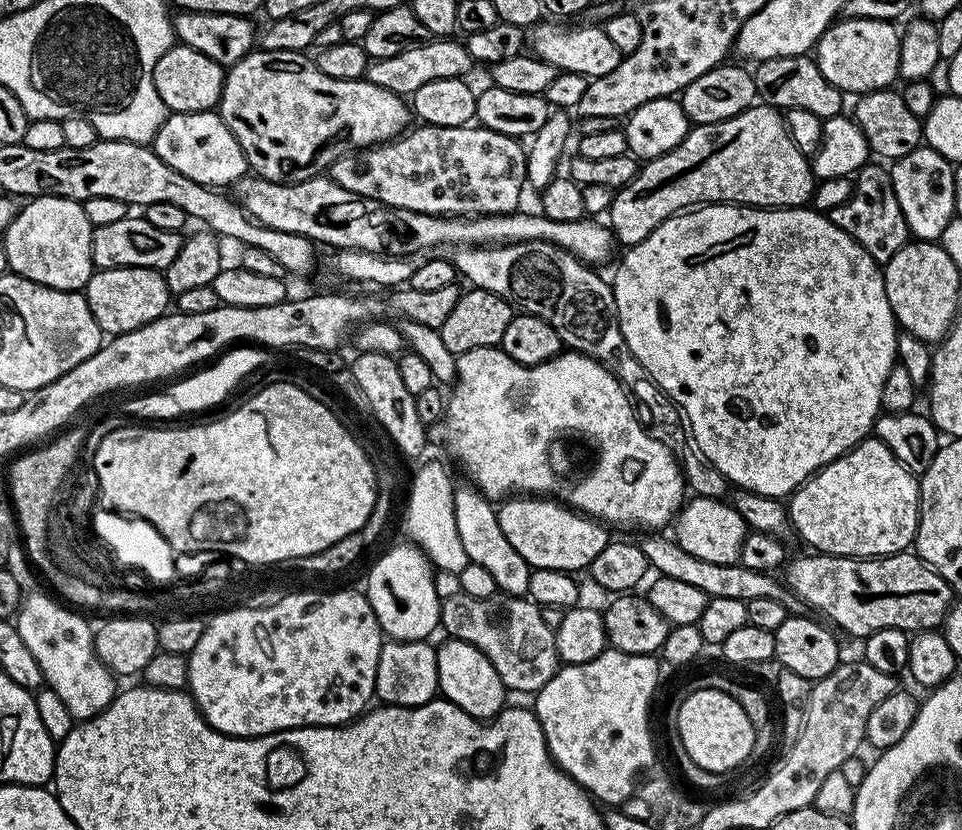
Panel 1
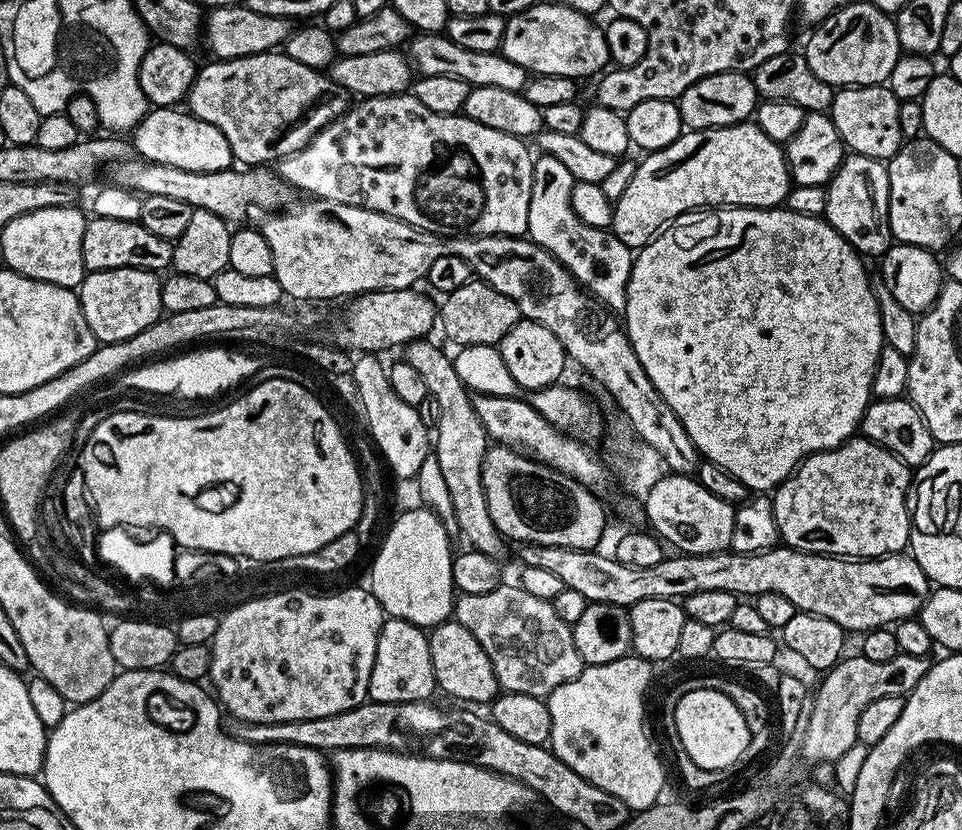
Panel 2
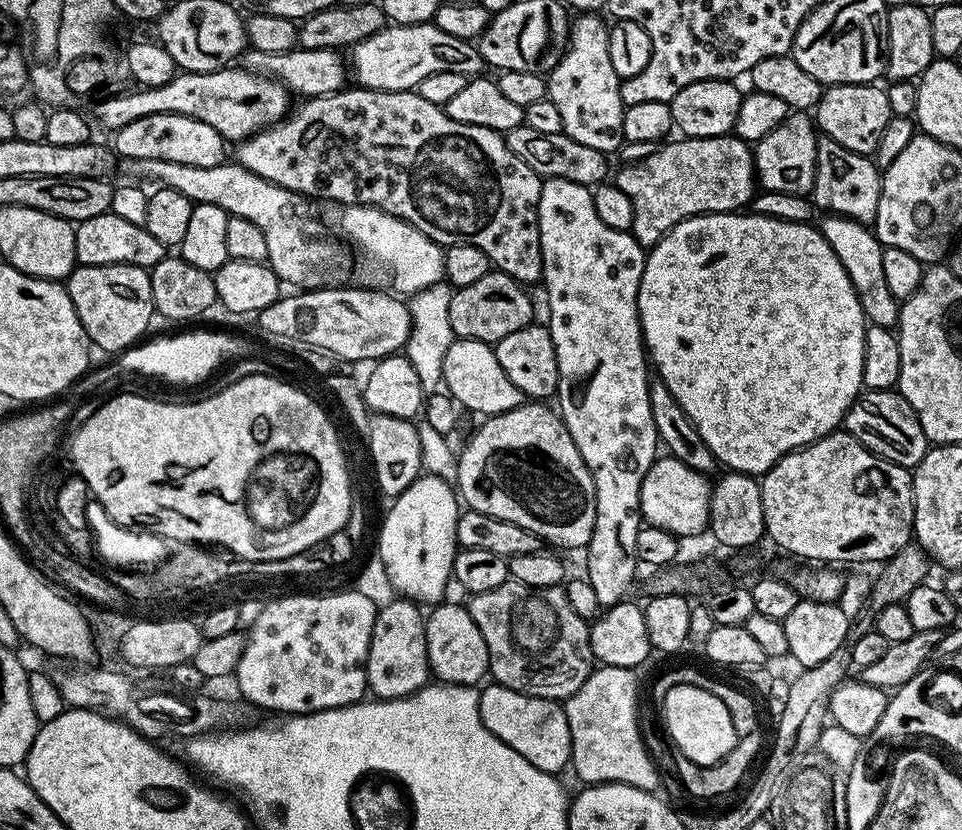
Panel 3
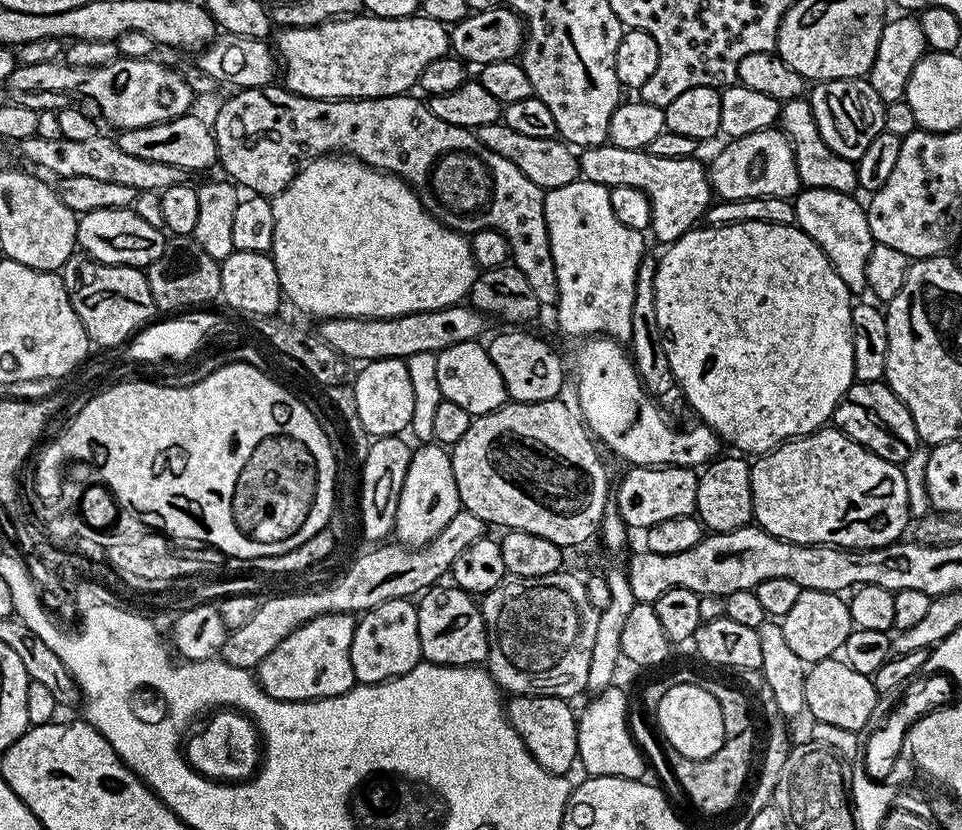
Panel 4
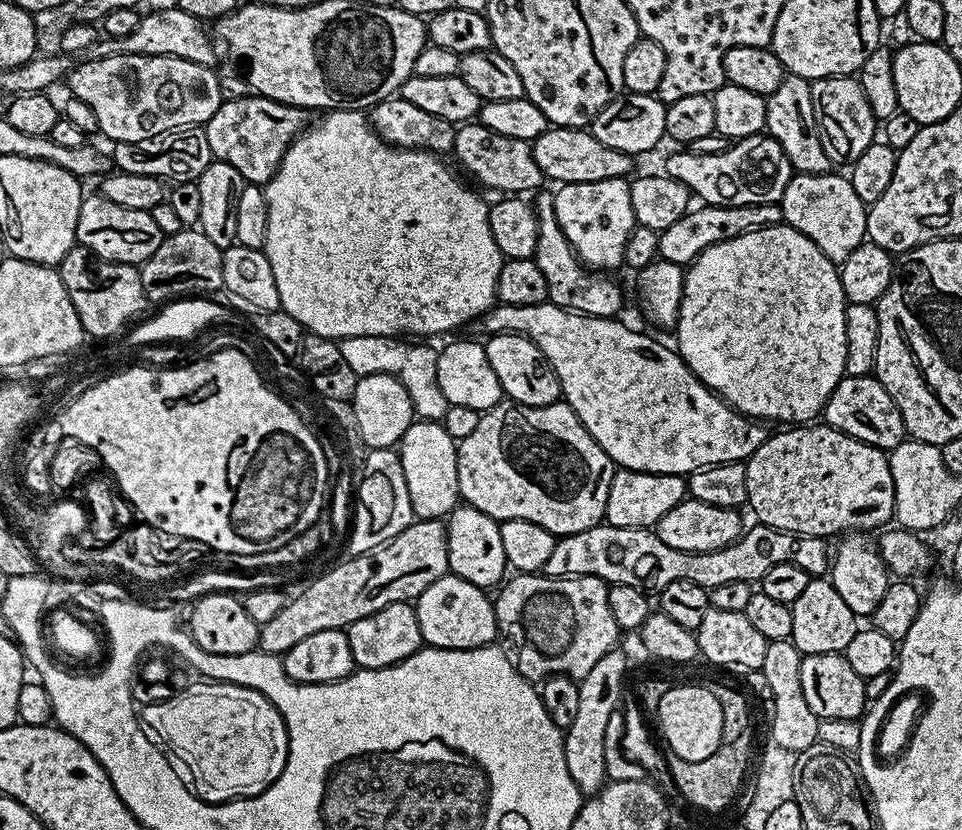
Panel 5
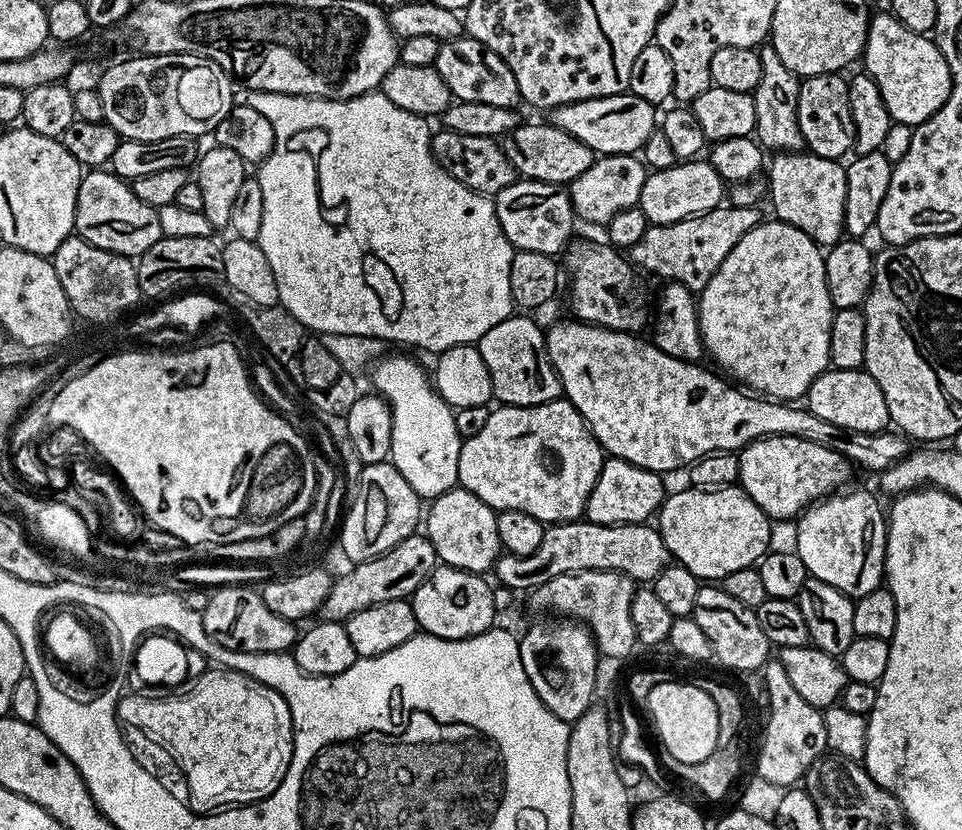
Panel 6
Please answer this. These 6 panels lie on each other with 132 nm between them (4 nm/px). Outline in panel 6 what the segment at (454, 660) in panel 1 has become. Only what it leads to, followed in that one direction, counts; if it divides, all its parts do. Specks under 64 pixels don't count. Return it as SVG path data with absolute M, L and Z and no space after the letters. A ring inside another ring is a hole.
M436 567L410 597L417 625L427 635L443 640L464 640L488 631L493 627L495 620L492 619L497 619L498 613L492 597L493 585L484 580L487 579L483 575L464 572L460 568Z

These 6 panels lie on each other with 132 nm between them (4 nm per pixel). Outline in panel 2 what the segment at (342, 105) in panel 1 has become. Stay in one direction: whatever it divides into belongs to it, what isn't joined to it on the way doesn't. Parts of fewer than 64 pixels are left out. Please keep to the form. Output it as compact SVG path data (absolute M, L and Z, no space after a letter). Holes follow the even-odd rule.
M280 50L263 52L257 56L243 56L242 58L234 58L233 60L216 60L211 63L206 65L205 68L203 65L197 71L196 80L192 83L192 89L188 91L186 97L186 108L187 111L197 116L202 122L210 122L210 126L218 126L218 130L222 130L222 134L226 134L226 142L230 142L230 150L232 151L233 157L239 163L241 160L241 165L244 166L264 166L269 162L281 160L298 150L302 150L302 146L309 144L327 124L334 122L339 116L344 115L350 107L350 97L347 90L334 83L331 75L325 74L323 71L311 68L310 66L302 66L302 62L294 62L294 58L285 56L283 51Z

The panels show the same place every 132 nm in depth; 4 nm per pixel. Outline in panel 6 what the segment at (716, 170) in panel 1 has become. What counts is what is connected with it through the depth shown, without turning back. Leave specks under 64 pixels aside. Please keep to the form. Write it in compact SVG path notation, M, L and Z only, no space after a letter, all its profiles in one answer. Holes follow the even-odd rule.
M550 122L521 123L510 136L503 137L502 147L506 158L510 158L510 162L523 179L561 186L571 184L574 178L578 178L578 174L586 174L594 159L590 146L578 142L578 138L574 138L566 130L556 128Z

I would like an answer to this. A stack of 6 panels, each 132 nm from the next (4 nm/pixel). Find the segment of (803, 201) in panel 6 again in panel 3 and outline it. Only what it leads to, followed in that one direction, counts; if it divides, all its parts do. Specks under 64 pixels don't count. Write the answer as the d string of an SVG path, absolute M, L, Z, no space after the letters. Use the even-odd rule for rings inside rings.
M825 215L825 220L818 224L820 233L830 242L830 250L838 254L838 262L846 270L854 290L858 294L858 302L864 311L864 319L874 326L886 326L895 329L900 323L901 301L890 294L890 286L886 283L886 273L882 267L882 254L885 247L881 244L875 231L867 224L859 224L845 216Z

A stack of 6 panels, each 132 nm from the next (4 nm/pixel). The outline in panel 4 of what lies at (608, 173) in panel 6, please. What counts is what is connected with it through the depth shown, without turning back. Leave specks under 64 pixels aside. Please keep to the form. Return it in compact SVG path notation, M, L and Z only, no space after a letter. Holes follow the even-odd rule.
M583 178L570 182L570 186L547 189L544 194L544 213L558 282L554 305L557 326L568 336L631 341L630 313L634 311L634 282L638 278L638 266L646 255L645 233L630 230L630 226L622 226L622 222L618 222L614 206L610 206L610 189L605 184Z

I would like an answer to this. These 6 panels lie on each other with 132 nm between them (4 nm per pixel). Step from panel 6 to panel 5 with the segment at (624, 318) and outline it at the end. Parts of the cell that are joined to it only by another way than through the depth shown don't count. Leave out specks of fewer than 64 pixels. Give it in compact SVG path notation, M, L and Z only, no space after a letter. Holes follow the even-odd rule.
M537 191L534 196L534 216L538 221L534 259L538 270L542 270L542 278L546 280L547 303L571 312L581 312L584 316L615 317L619 313L616 311L624 304L624 296L620 293L619 286L614 281L607 280L604 277L607 275L595 274L580 263L568 239L562 234L562 228L558 226L558 218L552 205L553 193L544 191Z

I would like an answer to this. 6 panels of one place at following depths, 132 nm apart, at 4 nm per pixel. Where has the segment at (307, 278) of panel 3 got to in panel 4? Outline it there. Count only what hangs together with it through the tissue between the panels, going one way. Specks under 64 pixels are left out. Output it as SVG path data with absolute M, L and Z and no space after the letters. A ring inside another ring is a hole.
M97 134L94 138L85 138L83 142L74 142L74 138L42 138L35 135L19 141L20 152L32 164L45 168L53 178L99 178L101 182L119 182L130 186L135 192L164 192L175 184L189 183L190 173L182 166L170 166L166 162L146 162L146 158L134 158L126 154L110 135Z

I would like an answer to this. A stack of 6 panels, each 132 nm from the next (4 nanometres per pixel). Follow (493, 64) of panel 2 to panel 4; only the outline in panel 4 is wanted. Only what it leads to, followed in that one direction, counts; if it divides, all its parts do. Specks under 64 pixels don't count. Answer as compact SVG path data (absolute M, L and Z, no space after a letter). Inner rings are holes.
M371 14L341 16L318 26L279 29L274 36L274 51L282 69L283 87L289 92L319 100L365 100L407 93L411 89L408 87L419 81L422 70L426 70L430 62L449 55L450 32L445 25L423 14L406 18L378 18Z

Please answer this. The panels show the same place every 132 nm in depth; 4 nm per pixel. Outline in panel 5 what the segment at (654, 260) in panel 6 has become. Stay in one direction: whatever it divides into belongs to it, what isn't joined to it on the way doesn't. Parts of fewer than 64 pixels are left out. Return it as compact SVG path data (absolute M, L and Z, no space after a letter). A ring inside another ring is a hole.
M704 204L689 210L674 226L660 233L659 259L687 266L698 253L723 240L741 236L754 228L766 228L769 224L783 224L784 215L779 204L751 204L750 206L714 206Z

